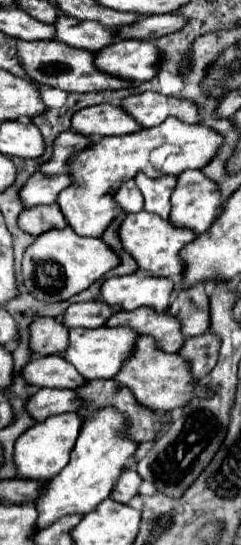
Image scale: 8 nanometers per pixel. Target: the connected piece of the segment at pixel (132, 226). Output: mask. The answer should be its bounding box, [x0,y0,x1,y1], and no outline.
[119,210,197,278]

